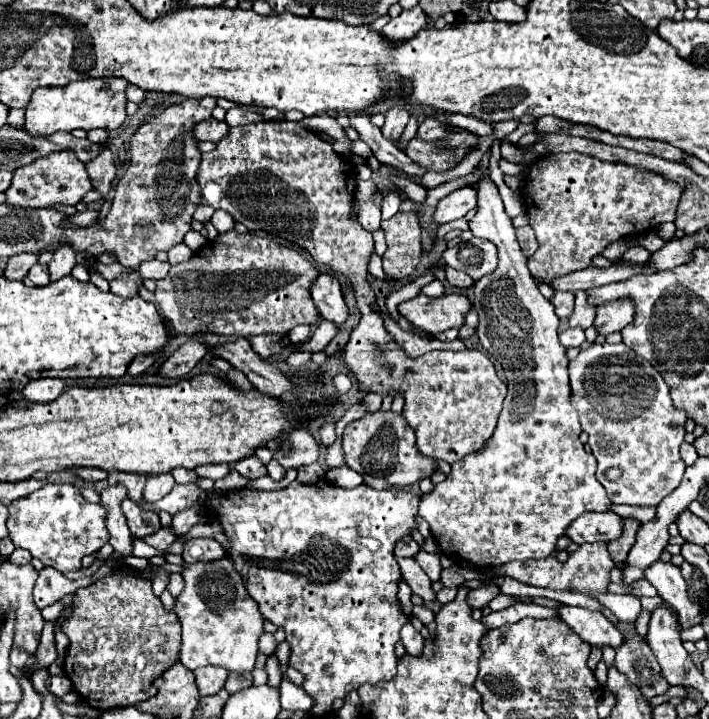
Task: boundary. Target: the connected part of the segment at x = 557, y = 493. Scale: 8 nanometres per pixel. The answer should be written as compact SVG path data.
M485 169L477 181L477 213L469 221L469 229L475 237L485 237L499 249L497 269L475 283L473 309L479 315L479 343L491 359L505 365L503 369L509 379L509 393L505 397L497 429L491 441L487 441L487 447L451 465L451 473L447 475L447 479L435 485L433 493L423 495L419 515L429 523L431 533L445 557L461 567L489 569L515 559L525 561L549 557L557 545L557 539L563 535L563 529L567 529L567 525L571 525L575 517L587 511L609 511L611 499L607 497L603 485L595 479L595 457L587 453L583 449L583 443L579 441L581 425L569 401L569 359L565 355L565 347L557 337L559 317L555 315L551 301L541 295L527 269L527 257L519 249L515 227L505 213L497 185L489 177L489 169Z

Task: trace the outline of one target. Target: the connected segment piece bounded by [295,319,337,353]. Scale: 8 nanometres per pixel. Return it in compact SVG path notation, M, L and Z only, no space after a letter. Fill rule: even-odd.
M321 321L317 327L315 327L315 331L313 331L313 337L307 341L307 343L303 343L303 345L299 345L295 351L323 351L327 345L329 345L329 341L333 339L333 335L337 333L337 327L331 323L331 321Z

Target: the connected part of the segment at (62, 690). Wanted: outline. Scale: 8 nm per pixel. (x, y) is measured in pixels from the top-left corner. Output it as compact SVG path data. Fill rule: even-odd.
M49 677L47 681L45 681L45 687L51 691L51 693L55 693L55 697L63 697L65 693L69 693L69 689L71 689L71 681L67 679L67 677Z

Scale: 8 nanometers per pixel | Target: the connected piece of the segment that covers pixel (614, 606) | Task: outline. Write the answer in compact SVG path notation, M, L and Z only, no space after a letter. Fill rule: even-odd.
M603 593L603 595L595 595L595 599L613 611L613 615L619 619L619 621L635 621L639 611L641 611L641 603L637 597L633 595L613 595L613 593Z

